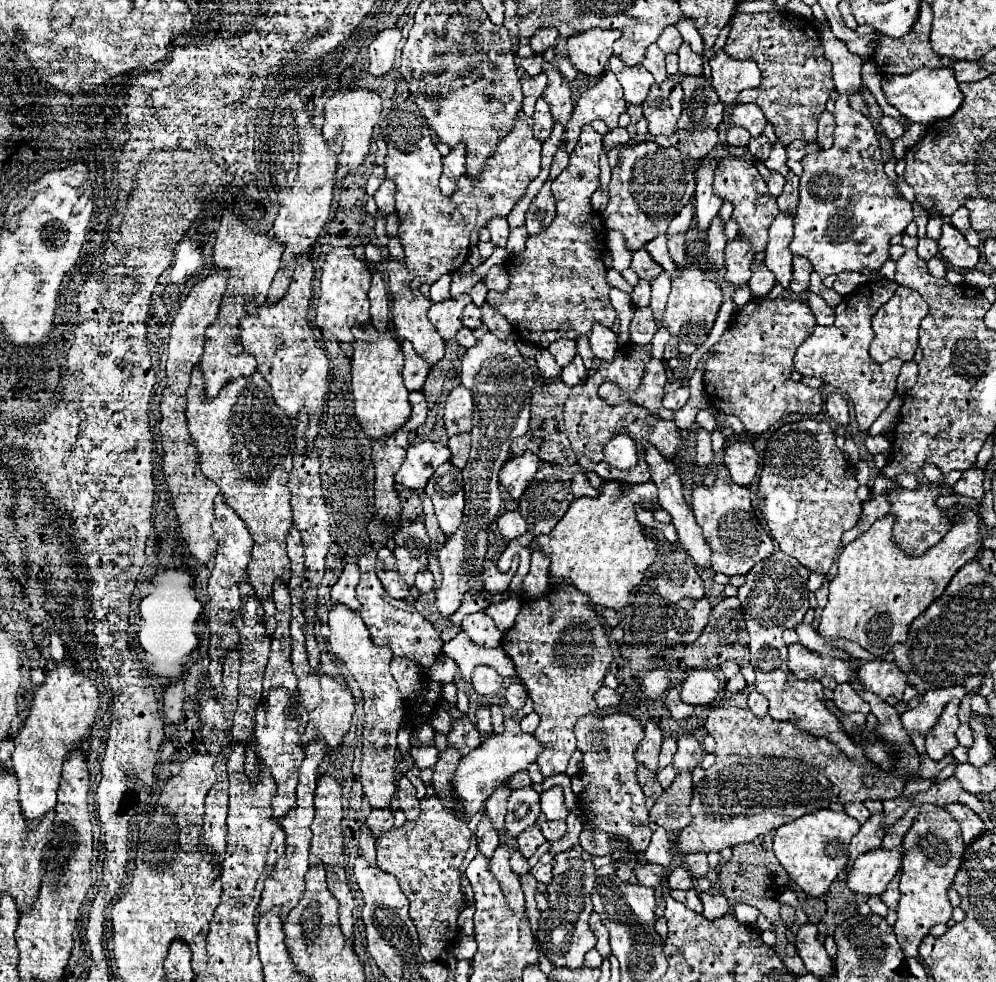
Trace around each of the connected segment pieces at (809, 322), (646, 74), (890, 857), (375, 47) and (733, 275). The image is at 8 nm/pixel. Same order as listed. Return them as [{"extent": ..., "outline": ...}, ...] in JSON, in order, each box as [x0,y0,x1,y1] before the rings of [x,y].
[{"extent":[702,297,822,435],"outline":[[[762,297],[762,299],[750,299],[742,309],[734,309],[728,329],[722,333],[720,341],[710,349],[712,357],[708,357],[702,365],[704,393],[708,397],[708,403],[724,415],[736,415],[744,423],[746,431],[756,435],[766,433],[776,421],[780,421],[784,415],[790,413],[818,415],[822,411],[820,391],[790,379],[794,353],[804,343],[804,339],[812,333],[814,325],[816,319],[812,317],[808,303],[800,299]]]},{"extent":[610,57,654,105],"outline":[[[618,57],[610,59],[610,69],[618,77],[620,85],[624,87],[624,99],[626,99],[626,103],[628,105],[632,105],[632,103],[640,105],[646,99],[650,85],[654,83],[652,73],[648,69],[644,69],[642,65],[628,67]]]},{"extent":[848,849,902,895],"outline":[[[876,849],[860,855],[848,873],[848,887],[862,895],[882,895],[892,877],[902,869],[902,849]]]},{"extent":[368,27,402,77],"outline":[[[398,27],[384,29],[374,39],[374,43],[368,47],[368,53],[370,53],[370,73],[374,77],[380,77],[380,75],[388,73],[388,69],[392,69],[396,47],[398,47],[400,39],[402,39],[402,33],[400,33]]]},{"extent":[726,237,754,285],"outline":[[[736,237],[726,245],[726,281],[732,285],[744,285],[750,279],[750,263],[754,259],[754,251],[750,241],[744,237]]]}]

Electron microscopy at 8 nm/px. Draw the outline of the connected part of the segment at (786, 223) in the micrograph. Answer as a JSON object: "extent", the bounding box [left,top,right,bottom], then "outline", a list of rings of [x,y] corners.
{"extent":[766,213,794,289],"outline":[[[778,213],[770,225],[770,239],[766,245],[766,267],[776,275],[776,281],[788,289],[792,281],[792,253],[790,243],[794,237],[794,225],[792,225],[790,213]]]}

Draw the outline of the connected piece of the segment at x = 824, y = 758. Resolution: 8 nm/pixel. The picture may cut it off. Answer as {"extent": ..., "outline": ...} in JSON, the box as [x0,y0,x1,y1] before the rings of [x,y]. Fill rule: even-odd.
{"extent":[678,691,906,855],"outline":[[[744,691],[722,699],[710,711],[704,727],[716,741],[716,761],[694,787],[690,803],[694,819],[678,837],[680,855],[750,843],[758,835],[832,803],[894,799],[902,795],[906,785],[906,779],[894,773],[850,761],[834,743],[812,737],[790,721],[774,721],[768,715],[758,719],[748,709]],[[864,777],[872,777],[874,785],[868,787]]]}

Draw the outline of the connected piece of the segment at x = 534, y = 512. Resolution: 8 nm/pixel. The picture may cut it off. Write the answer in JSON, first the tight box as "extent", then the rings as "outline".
{"extent":[496,465,574,573],"outline":[[[544,465],[544,467],[540,467],[538,473],[536,473],[536,477],[534,477],[534,481],[528,485],[528,489],[524,491],[524,495],[522,495],[522,499],[520,499],[520,513],[522,513],[522,517],[528,521],[528,531],[526,531],[522,537],[514,539],[514,541],[508,545],[508,549],[502,553],[502,557],[500,557],[498,563],[496,563],[498,569],[506,573],[506,571],[510,569],[510,565],[512,565],[514,555],[518,555],[522,549],[526,549],[538,535],[550,533],[550,531],[554,529],[554,525],[556,525],[556,523],[564,517],[564,513],[568,511],[572,499],[574,499],[574,495],[572,495],[572,489],[570,489],[570,475],[568,475],[566,471],[562,471],[560,467],[556,467],[556,465]]]}

